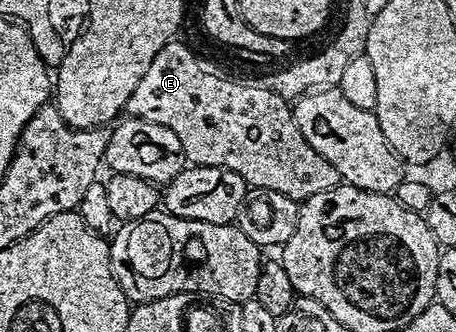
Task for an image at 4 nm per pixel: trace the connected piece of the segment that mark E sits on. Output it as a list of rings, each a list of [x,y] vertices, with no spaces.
[[[174,39],[159,51],[159,55],[155,55],[155,59],[151,63],[151,67],[147,67],[147,71],[143,75],[143,79],[139,79],[139,87],[135,87],[135,91],[131,91],[131,99],[127,99],[124,112],[129,117],[138,117],[147,123],[159,123],[159,127],[167,127],[171,131],[175,131],[175,135],[179,135],[179,143],[183,143],[183,151],[185,152],[186,162],[193,165],[210,165],[211,167],[223,167],[235,171],[239,175],[243,175],[245,184],[254,190],[260,191],[270,189],[271,191],[279,191],[279,195],[287,195],[292,201],[298,203],[307,200],[311,195],[319,195],[319,191],[327,191],[331,187],[335,187],[339,183],[338,173],[327,159],[323,159],[323,155],[319,155],[319,151],[315,151],[315,147],[311,147],[311,143],[307,143],[307,139],[303,139],[303,131],[299,131],[297,120],[293,118],[293,110],[290,102],[286,98],[280,97],[274,89],[261,85],[248,85],[245,81],[232,81],[229,77],[224,77],[221,73],[212,73],[187,46],[181,42],[181,39]]]

